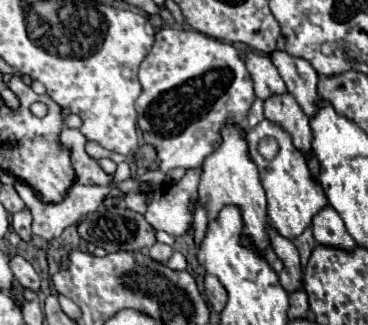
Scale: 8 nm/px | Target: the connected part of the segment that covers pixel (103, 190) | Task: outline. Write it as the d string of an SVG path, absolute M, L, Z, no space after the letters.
M16 183L18 195L26 201L28 209L32 211L33 232L47 241L58 237L66 227L74 225L80 217L94 213L100 201L111 191L111 186L98 187L98 185L72 185L68 197L56 205L44 205L36 201L34 193L24 183Z

